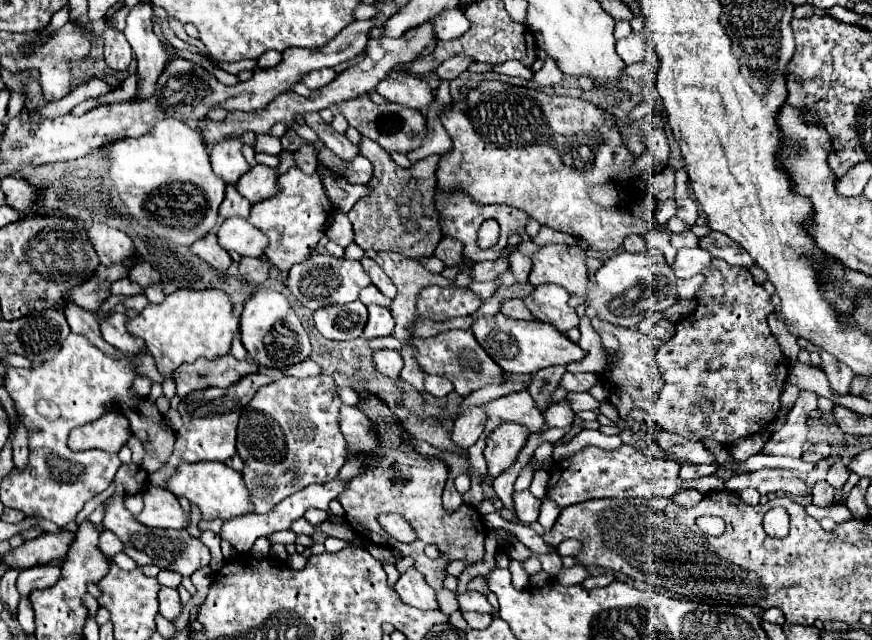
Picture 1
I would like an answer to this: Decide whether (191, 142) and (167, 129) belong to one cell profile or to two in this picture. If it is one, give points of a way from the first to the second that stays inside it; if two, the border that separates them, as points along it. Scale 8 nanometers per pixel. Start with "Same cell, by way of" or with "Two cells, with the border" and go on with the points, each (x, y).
Same cell, by way of (178, 141)

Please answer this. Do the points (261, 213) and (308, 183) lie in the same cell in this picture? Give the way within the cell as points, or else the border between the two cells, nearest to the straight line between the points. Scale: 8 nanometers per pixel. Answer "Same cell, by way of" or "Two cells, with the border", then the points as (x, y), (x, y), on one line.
Same cell, by way of (279, 219), (302, 206)

